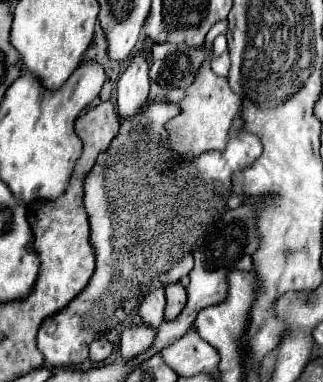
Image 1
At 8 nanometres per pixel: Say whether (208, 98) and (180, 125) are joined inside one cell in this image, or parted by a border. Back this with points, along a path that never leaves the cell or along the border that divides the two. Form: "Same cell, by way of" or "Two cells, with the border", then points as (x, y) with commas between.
Same cell, by way of (195, 113)

